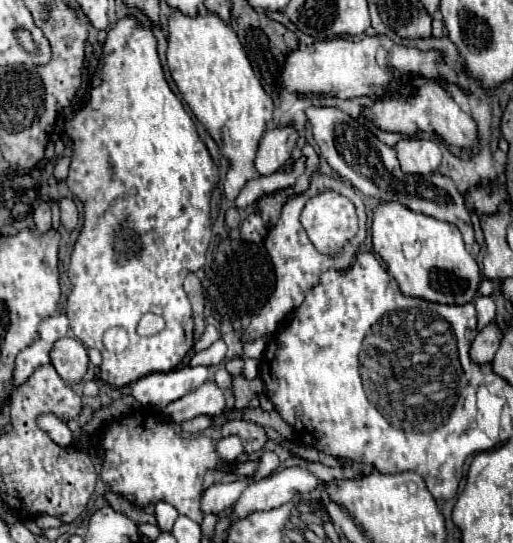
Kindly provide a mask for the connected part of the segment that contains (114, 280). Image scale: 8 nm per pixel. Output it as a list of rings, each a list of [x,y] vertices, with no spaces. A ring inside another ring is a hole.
[[[134,16],[120,18],[118,24],[108,30],[102,54],[102,84],[92,90],[88,104],[64,126],[64,132],[74,142],[66,184],[84,204],[84,226],[74,244],[68,268],[72,292],[68,296],[66,314],[76,338],[88,348],[102,352],[100,378],[114,388],[122,388],[150,372],[174,370],[194,344],[192,308],[182,282],[188,272],[196,272],[204,266],[212,236],[210,196],[218,186],[218,168],[206,144],[198,138],[192,118],[164,78],[158,58],[158,40],[150,26],[138,24]],[[146,312],[162,314],[166,328],[142,338],[136,334],[136,326]],[[184,322],[190,322],[190,330]],[[114,326],[124,328],[130,338],[128,348],[118,354],[108,352],[102,344],[104,332]]]

